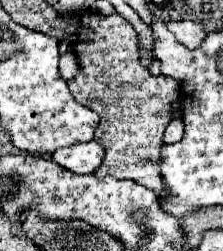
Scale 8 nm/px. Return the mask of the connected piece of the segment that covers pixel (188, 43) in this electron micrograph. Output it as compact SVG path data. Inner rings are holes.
M182 20L182 22L166 22L168 30L176 36L176 40L180 44L184 44L188 50L196 50L200 48L200 44L206 38L204 26L200 22L192 22L192 20Z

